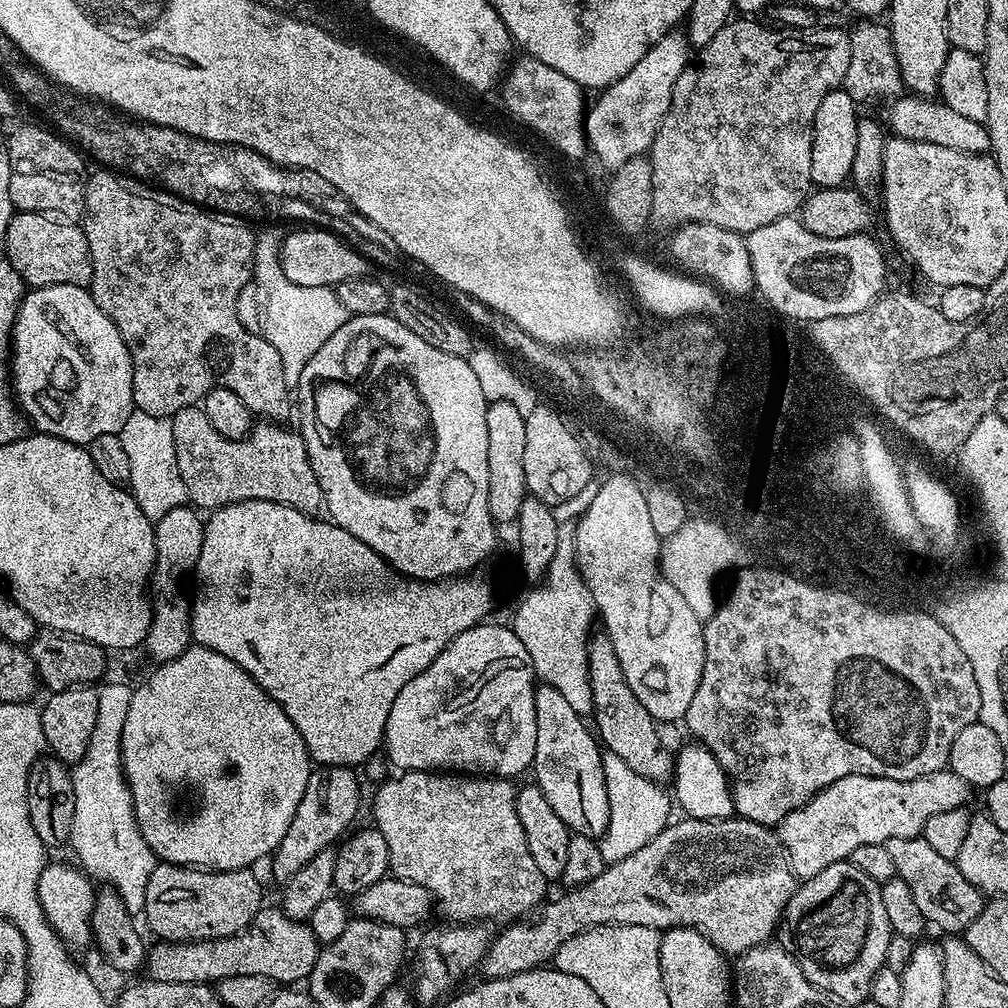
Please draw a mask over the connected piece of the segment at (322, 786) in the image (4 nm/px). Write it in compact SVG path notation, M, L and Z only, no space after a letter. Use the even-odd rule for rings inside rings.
M348 766L313 767L306 782L306 794L302 794L302 802L298 802L298 810L294 810L294 822L290 822L290 830L286 830L270 860L272 872L278 881L290 879L320 851L331 849L353 827L352 819L360 808L361 781L358 776L356 781L352 772L355 771Z

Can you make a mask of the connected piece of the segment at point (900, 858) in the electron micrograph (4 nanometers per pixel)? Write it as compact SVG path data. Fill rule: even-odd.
M920 836L889 838L887 845L896 876L906 882L906 886L910 886L918 910L922 910L929 925L937 924L944 934L960 934L970 926L970 922L974 922L974 918L978 918L978 914L984 909L985 897L973 884L966 882L966 877L955 860L942 858L942 854L935 852L930 847L930 842Z

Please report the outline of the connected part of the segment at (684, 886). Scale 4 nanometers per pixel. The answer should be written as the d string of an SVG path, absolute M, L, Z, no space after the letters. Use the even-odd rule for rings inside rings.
M680 818L677 824L676 821L669 823L657 836L650 838L650 842L646 842L638 854L630 854L630 858L622 858L622 862L607 865L604 872L594 878L594 882L565 891L565 896L557 900L549 899L531 918L507 925L501 931L504 933L489 943L482 961L483 975L487 979L497 980L547 965L562 942L585 928L597 928L600 924L650 926L657 930L696 928L720 952L739 954L773 939L772 931L779 920L781 923L797 887L798 877L788 867L788 857L780 837L769 825L739 818Z

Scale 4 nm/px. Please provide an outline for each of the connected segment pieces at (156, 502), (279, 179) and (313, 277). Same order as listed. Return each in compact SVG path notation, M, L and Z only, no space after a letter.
M133 410L118 435L130 457L130 482L127 487L138 506L142 506L142 514L155 522L162 518L162 514L185 507L189 499L186 486L182 486L182 474L178 474L178 454L174 454L171 419Z
M216 144L216 152L224 152L228 156L228 164L260 192L260 196L276 196L276 200L300 200L300 204L308 204L308 208L316 208L316 212L324 212L324 216L332 216L332 220L340 220L340 224L348 224L355 232L360 222L354 218L353 207L332 183L326 182L320 174L304 169L285 169L281 165L270 162L264 155L236 144Z
M304 226L301 232L292 232L283 237L280 245L280 265L282 274L290 278L290 282L298 282L298 286L326 286L335 288L337 284L346 282L346 278L362 278L369 275L370 265L361 252L357 252L347 240L332 232L326 232L315 226Z

